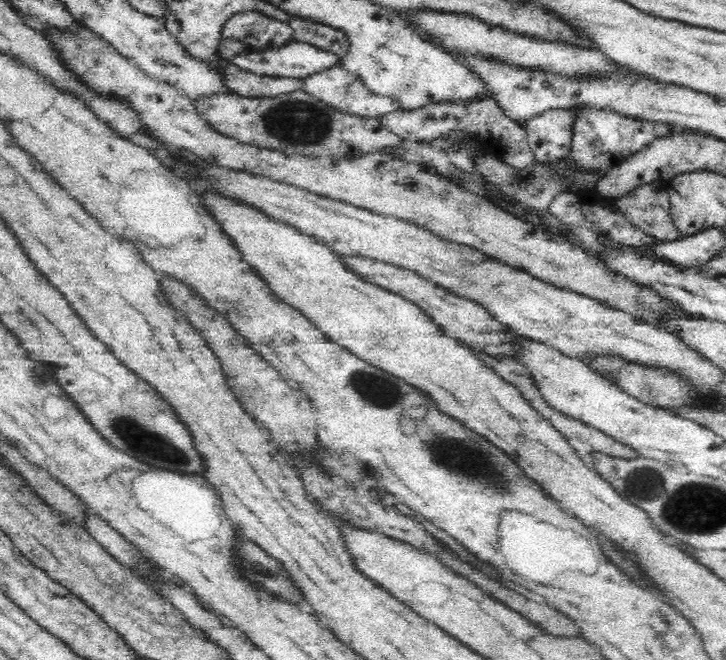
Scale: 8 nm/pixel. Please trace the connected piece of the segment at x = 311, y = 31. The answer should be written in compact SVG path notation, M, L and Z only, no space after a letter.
M292 16L288 24L293 29L293 38L299 42L314 45L341 57L348 52L350 42L342 30L311 18L297 16Z

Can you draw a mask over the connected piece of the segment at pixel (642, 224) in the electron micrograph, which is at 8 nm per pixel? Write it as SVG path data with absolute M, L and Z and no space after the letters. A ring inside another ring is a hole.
M658 182L644 184L613 203L633 225L658 241L682 237L671 215L668 191Z

